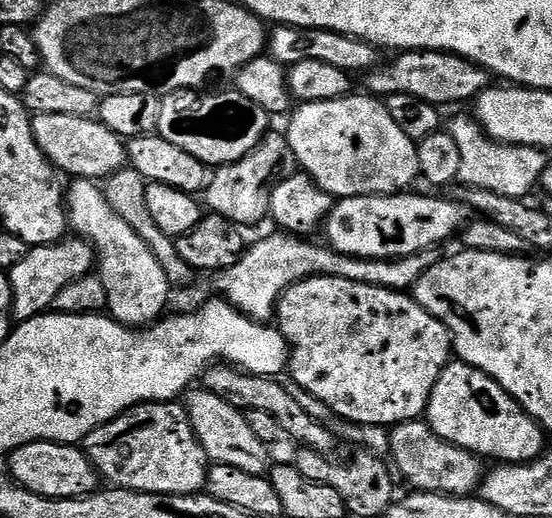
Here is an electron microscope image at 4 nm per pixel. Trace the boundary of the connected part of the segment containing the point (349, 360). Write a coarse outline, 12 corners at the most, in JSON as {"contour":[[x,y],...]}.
{"contour":[[320,275],[278,298],[288,375],[337,418],[425,416],[450,330]]}

